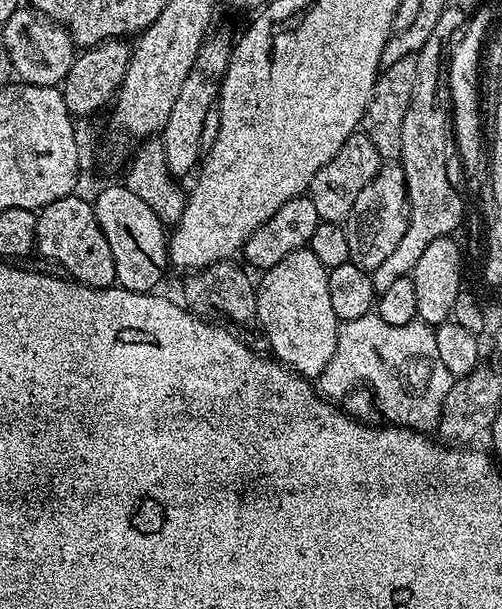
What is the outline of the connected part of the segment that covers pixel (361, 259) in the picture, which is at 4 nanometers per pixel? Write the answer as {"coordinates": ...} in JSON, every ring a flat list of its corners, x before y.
{"coordinates":[[399,163,381,164,378,175,362,187,358,200,354,202,354,211,350,211,344,225,346,243,350,243,350,262,369,271,383,263,394,252,394,247,402,239,408,222,408,196,404,168]]}

